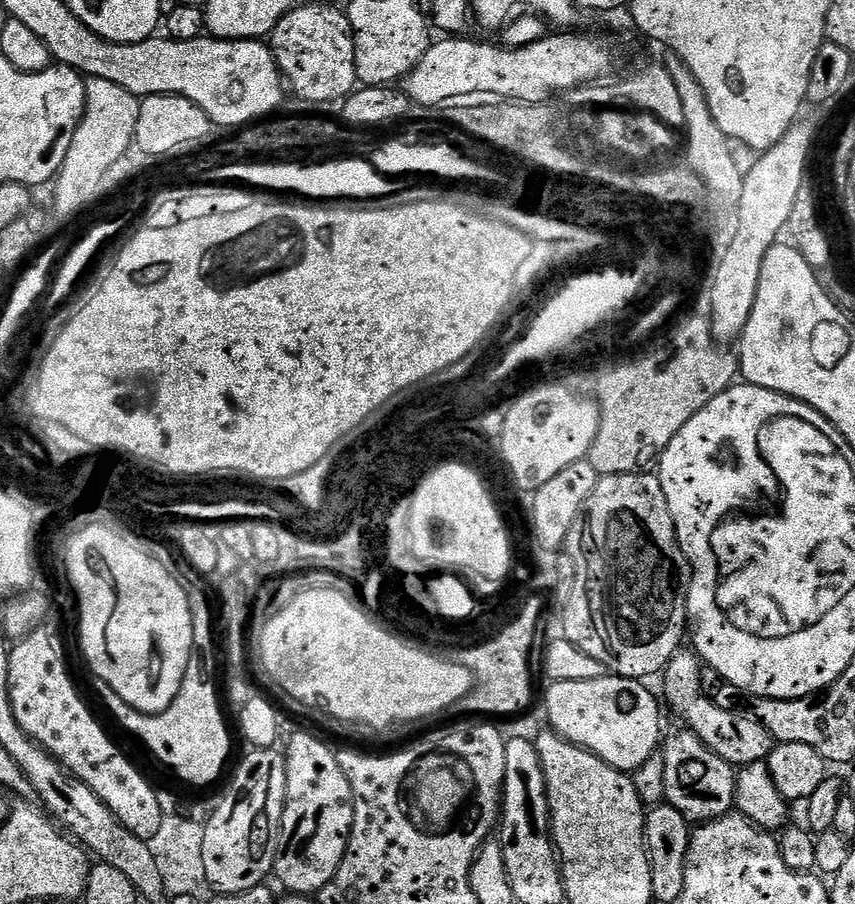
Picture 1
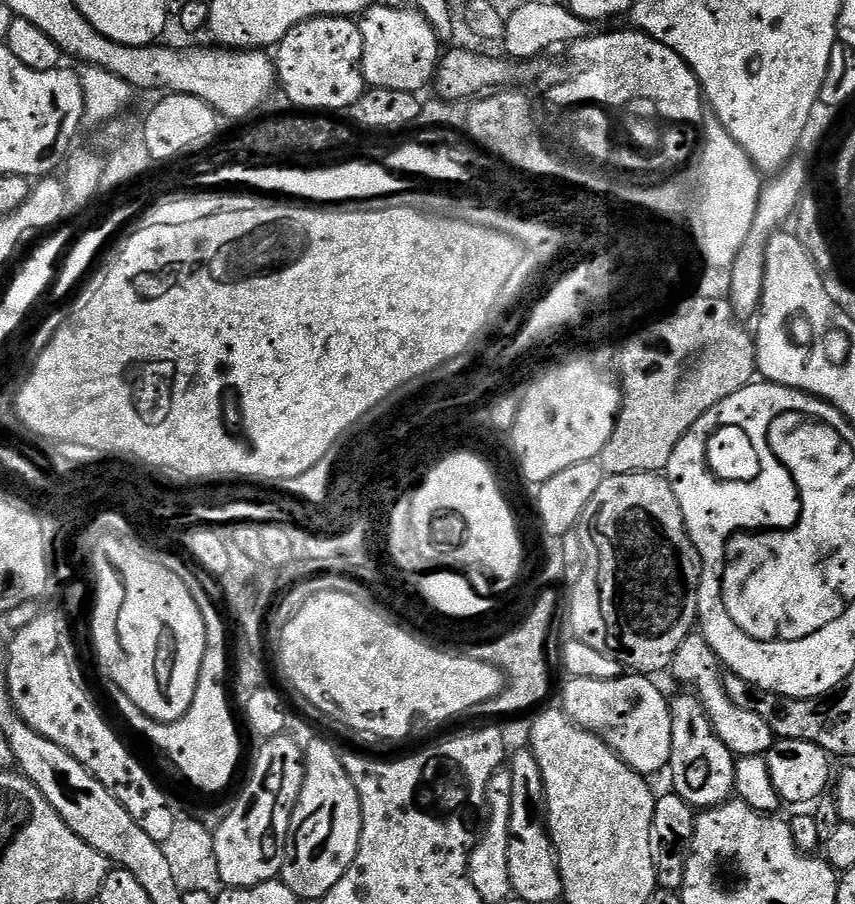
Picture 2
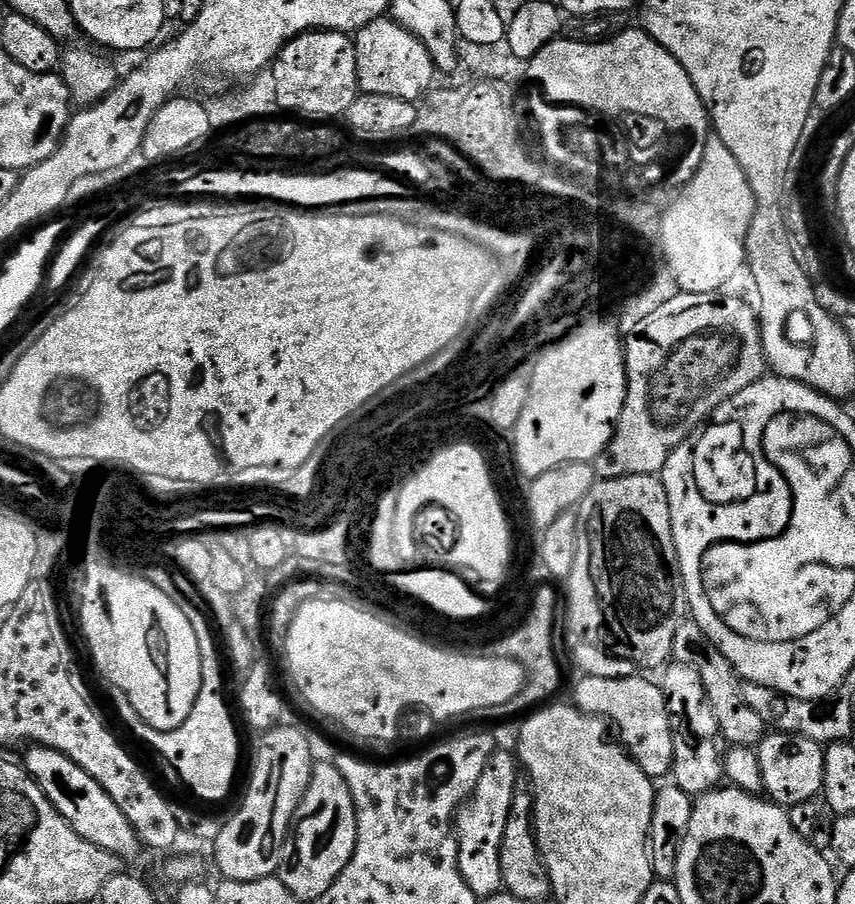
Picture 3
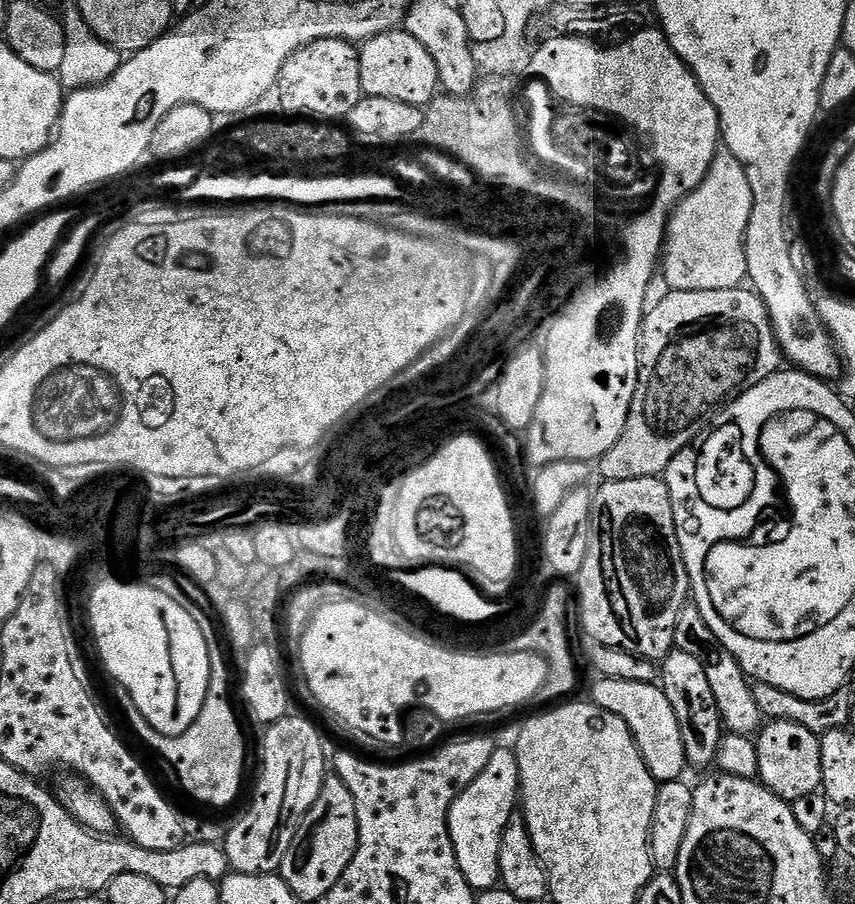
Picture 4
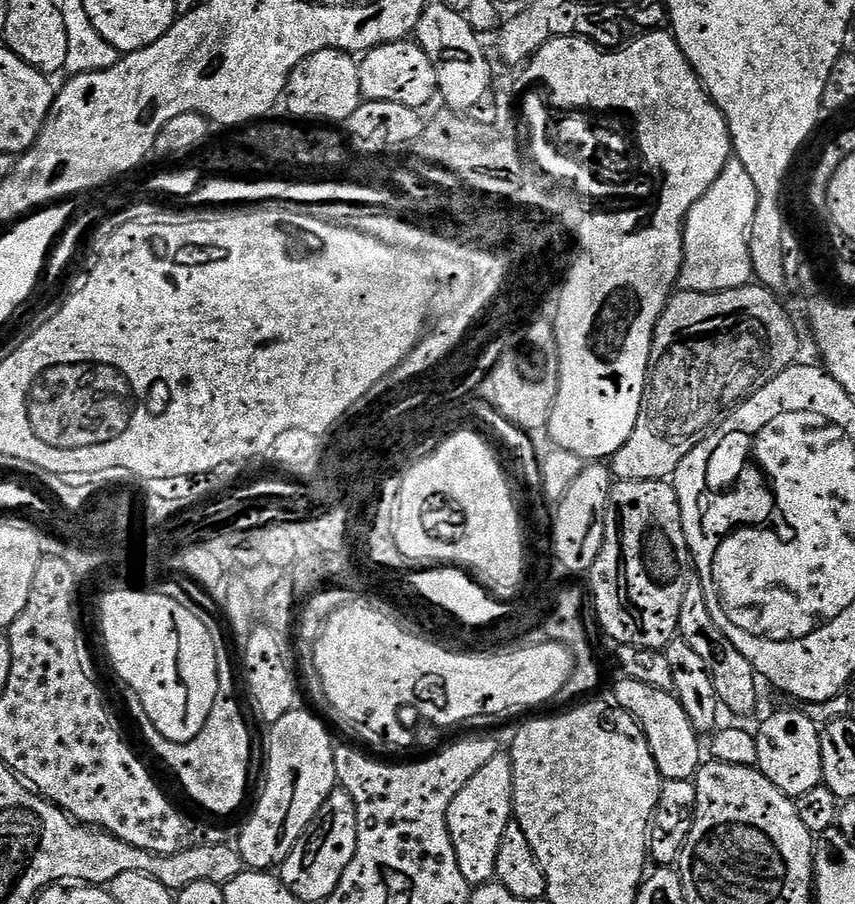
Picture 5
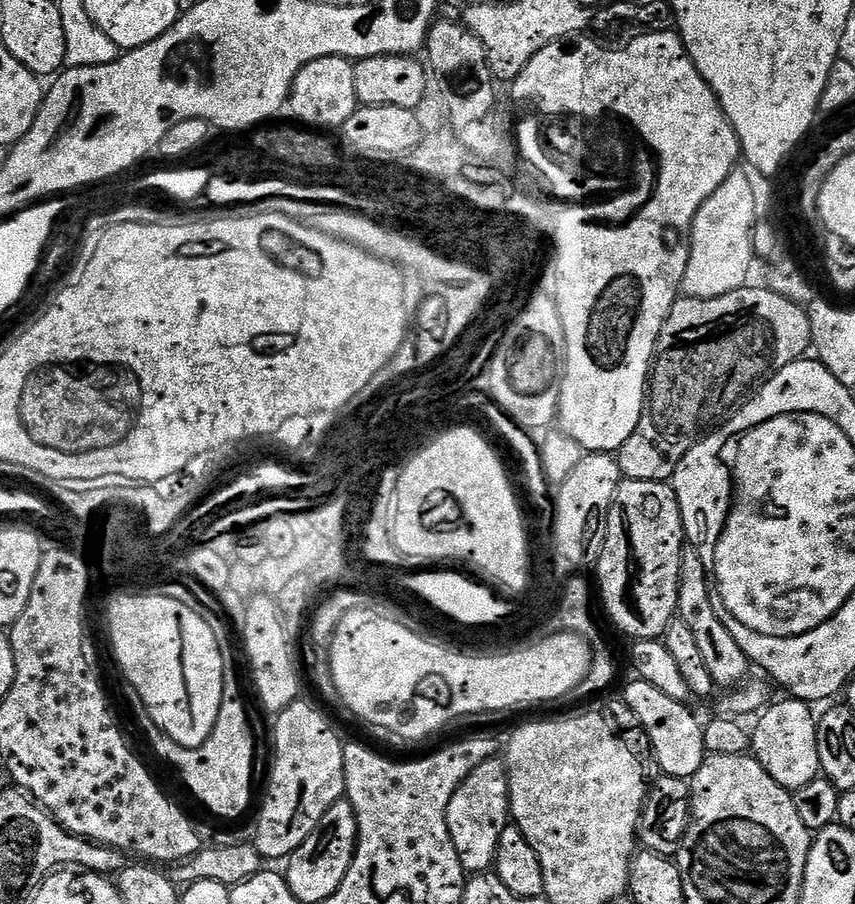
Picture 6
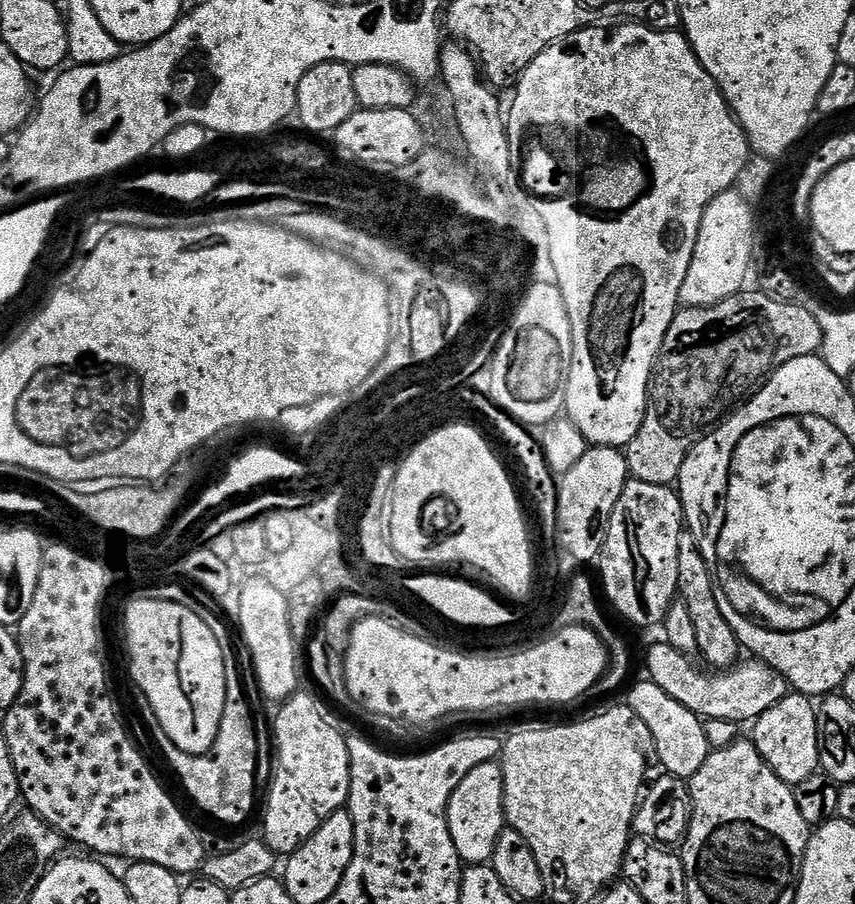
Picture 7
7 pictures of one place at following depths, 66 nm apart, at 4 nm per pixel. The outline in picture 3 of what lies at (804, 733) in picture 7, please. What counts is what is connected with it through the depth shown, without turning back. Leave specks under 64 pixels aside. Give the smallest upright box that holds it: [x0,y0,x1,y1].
[758,731,825,805]

